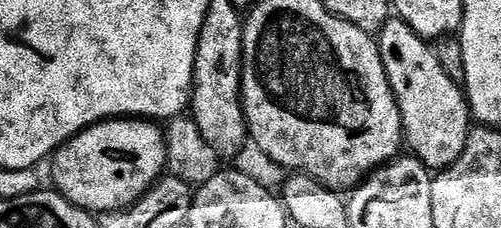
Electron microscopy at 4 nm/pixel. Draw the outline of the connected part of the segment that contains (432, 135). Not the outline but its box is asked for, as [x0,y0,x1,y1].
[379,26,472,168]

